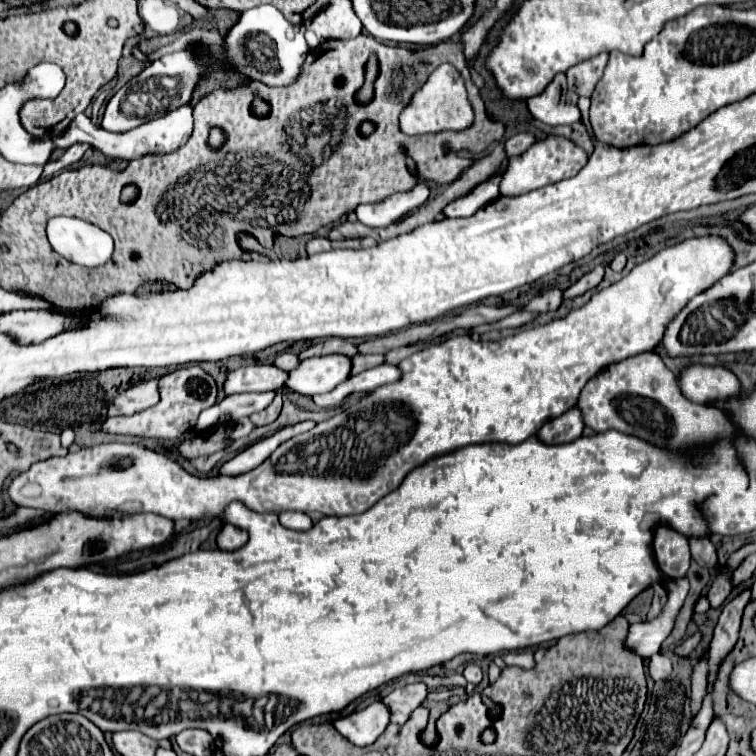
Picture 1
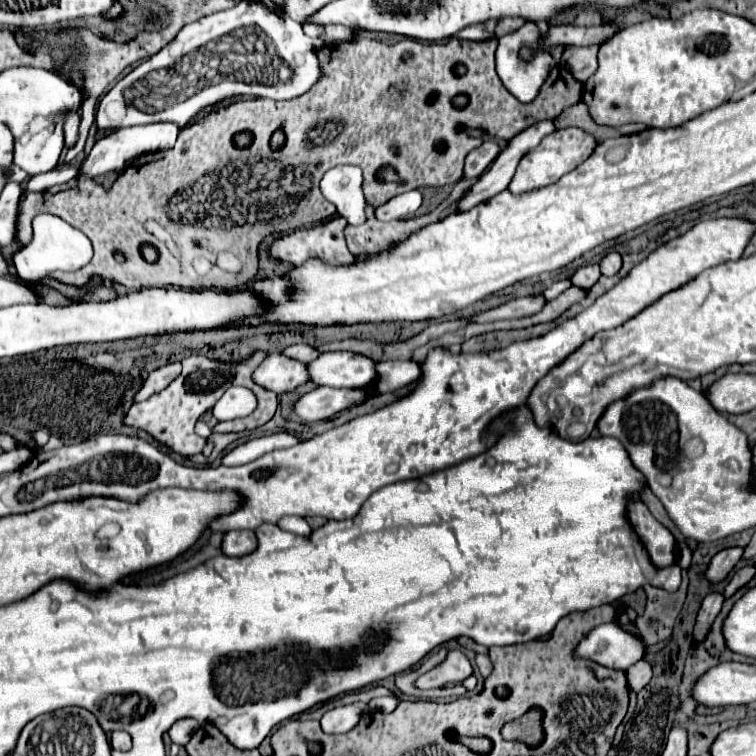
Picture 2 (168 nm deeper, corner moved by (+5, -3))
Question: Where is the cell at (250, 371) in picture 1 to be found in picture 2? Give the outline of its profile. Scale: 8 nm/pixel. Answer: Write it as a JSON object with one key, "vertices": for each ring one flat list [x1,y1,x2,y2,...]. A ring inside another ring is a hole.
{"vertices":[[273,352,253,372,253,380,259,386,273,390,275,394,287,394,293,392,297,386,309,382,309,374,307,364,297,362,293,358,285,358,285,354,281,352]]}

